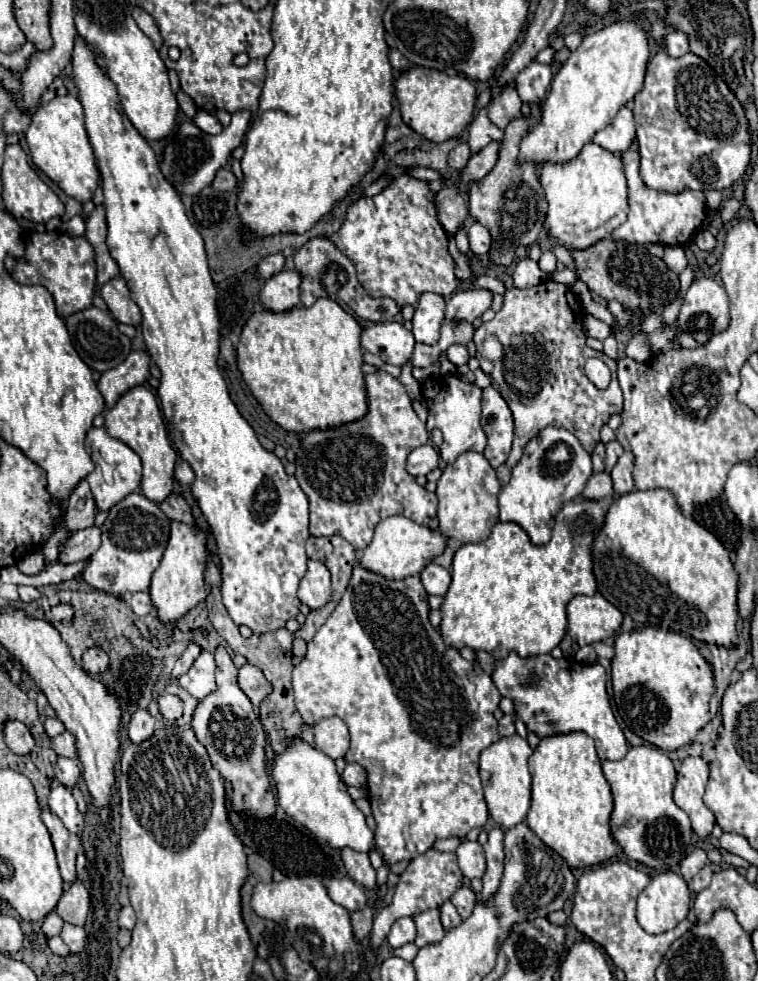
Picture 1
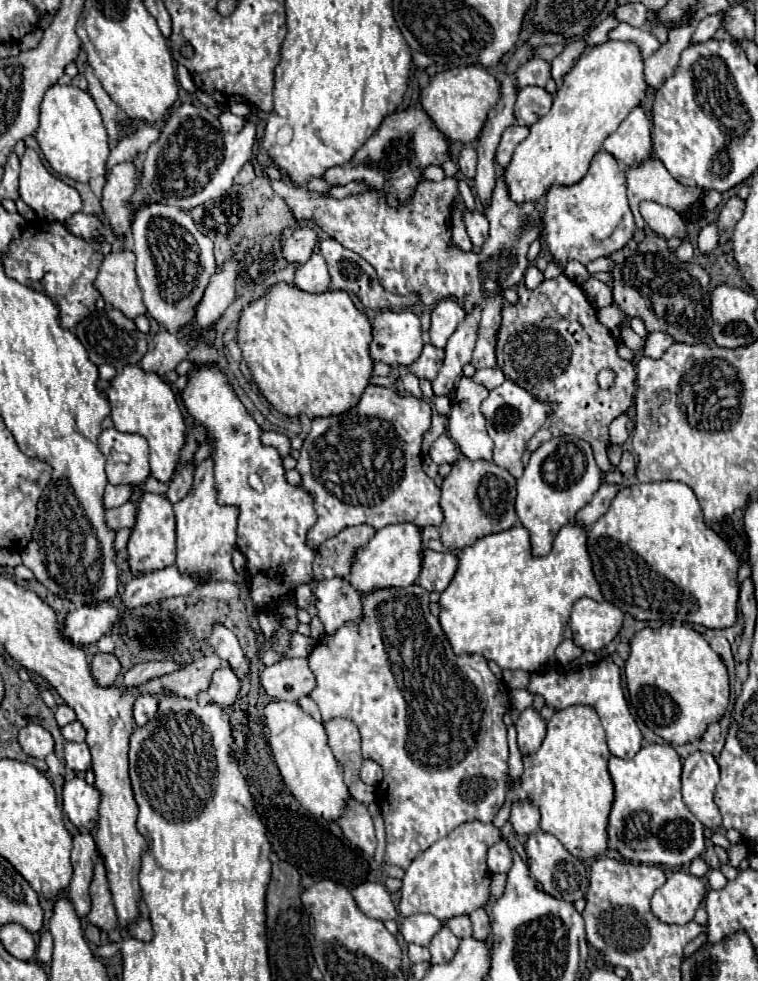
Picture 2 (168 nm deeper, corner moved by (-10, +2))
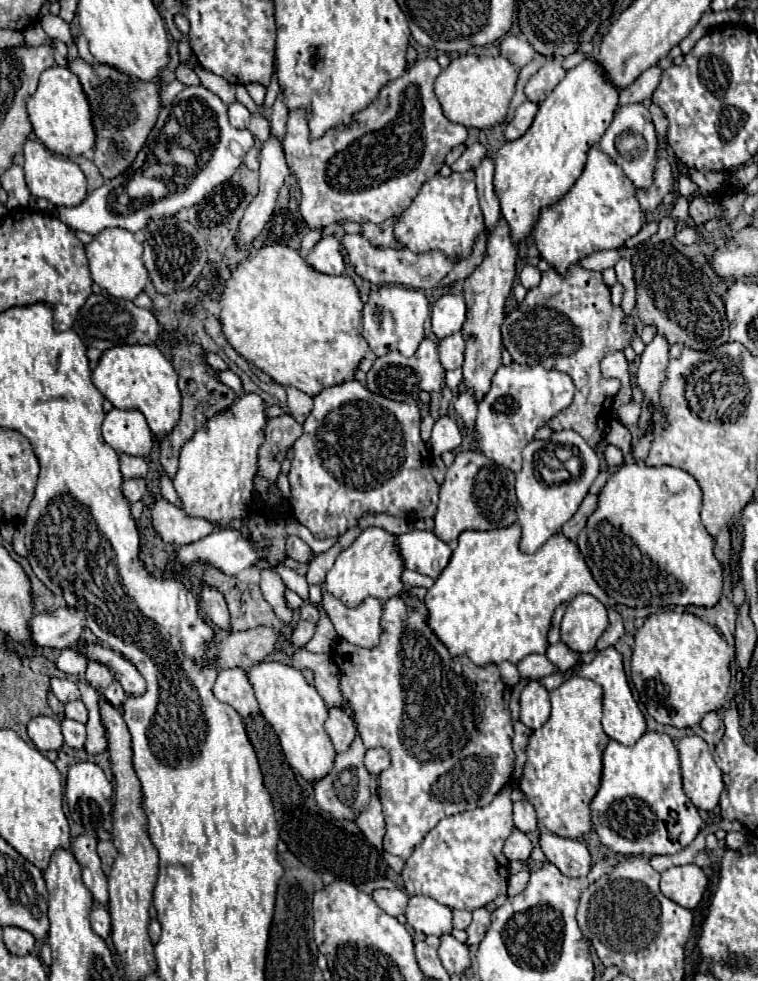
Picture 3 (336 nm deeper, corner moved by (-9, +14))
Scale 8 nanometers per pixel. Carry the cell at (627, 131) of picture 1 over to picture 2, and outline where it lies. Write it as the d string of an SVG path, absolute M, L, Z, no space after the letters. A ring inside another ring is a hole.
M635 107L619 129L603 141L603 149L609 151L623 167L639 165L651 155L651 121L641 107Z

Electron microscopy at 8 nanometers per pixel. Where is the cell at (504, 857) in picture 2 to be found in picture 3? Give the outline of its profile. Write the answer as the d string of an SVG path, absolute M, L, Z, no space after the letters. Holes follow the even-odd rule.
M514 829L504 845L504 855L510 861L516 861L516 859L528 859L530 853L532 853L532 841L528 839L526 833Z

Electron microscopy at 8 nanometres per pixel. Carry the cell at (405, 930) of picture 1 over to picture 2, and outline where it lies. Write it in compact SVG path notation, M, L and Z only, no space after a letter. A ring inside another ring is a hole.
M427 913L405 917L405 919L401 919L401 925L399 925L399 931L405 937L405 941L417 943L417 945L429 945L431 937L433 937L433 933L437 933L437 929L441 929L441 921Z

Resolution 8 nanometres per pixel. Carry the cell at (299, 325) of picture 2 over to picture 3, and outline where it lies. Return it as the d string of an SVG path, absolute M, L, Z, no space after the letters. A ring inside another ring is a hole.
M262 245L254 255L230 269L230 277L220 293L220 323L228 343L246 361L260 367L280 385L292 385L308 395L350 381L368 343L360 335L362 301L348 275L326 275L312 269L306 259L288 245Z

